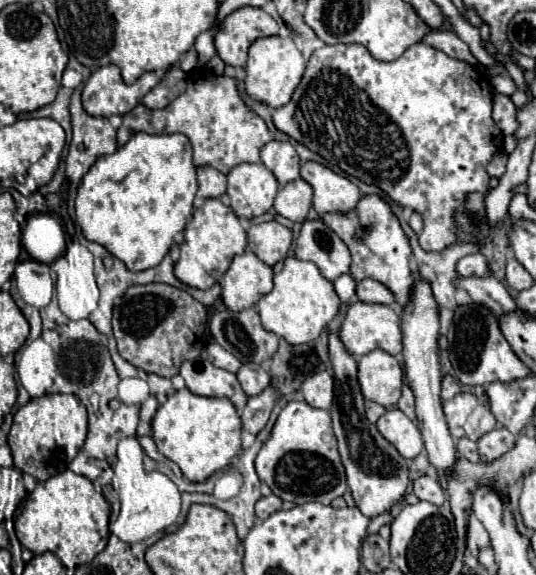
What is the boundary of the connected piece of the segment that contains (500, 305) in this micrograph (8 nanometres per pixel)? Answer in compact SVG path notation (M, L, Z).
M456 277L454 285L458 289L464 289L472 297L472 301L490 307L496 315L516 311L514 299L506 291L506 287L494 277L486 277L486 279L480 279L480 277Z

